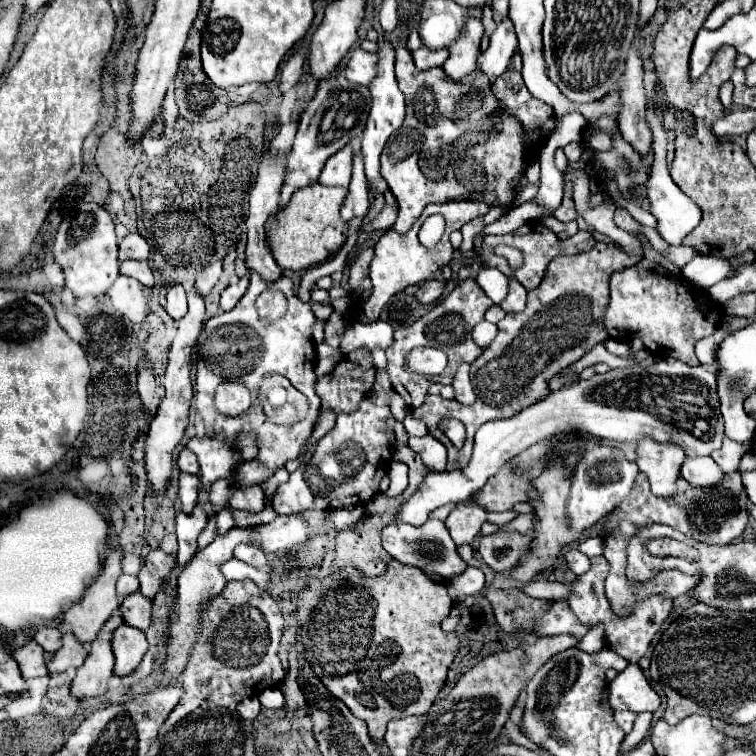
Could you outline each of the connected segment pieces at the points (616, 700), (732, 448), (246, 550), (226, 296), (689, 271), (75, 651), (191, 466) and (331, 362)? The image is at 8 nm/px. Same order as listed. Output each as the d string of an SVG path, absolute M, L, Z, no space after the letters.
M629 664L613 682L609 682L609 704L613 710L655 712L661 698L651 688L639 664Z
M729 438L723 440L723 446L719 450L715 450L711 454L711 458L719 464L719 468L725 472L725 474L731 474L737 470L739 466L739 460L743 458L743 454L749 450L751 446L749 444L737 444Z
M251 542L251 544L237 544L233 556L237 556L239 560L243 560L243 562L247 562L247 564L259 568L259 570L265 570L265 566L267 566L265 552L255 542Z
M243 276L239 278L237 284L229 284L223 294L221 294L221 310L231 310L237 306L239 298L243 298L245 290L249 288L249 276Z
M697 254L681 272L695 287L707 288L725 278L729 272L729 262L723 258Z
M63 634L61 642L63 642L63 646L57 652L47 654L47 658L45 658L49 674L65 672L69 668L79 668L85 662L85 656L87 656L85 646L73 634Z
M187 448L181 450L179 458L177 458L177 466L181 472L187 472L187 474L199 474L199 464L197 464L197 458L193 452L189 452Z
M335 352L333 356L327 356L327 358L319 360L319 362L315 364L315 374L317 374L317 376L325 376L327 372L331 372L331 370L335 368L335 364L337 364L339 360L343 360L343 354L341 354L341 352Z

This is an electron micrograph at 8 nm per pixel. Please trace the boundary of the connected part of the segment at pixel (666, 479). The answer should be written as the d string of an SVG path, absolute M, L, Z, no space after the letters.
M643 438L637 442L637 466L643 474L647 474L651 492L655 496L675 494L675 482L683 460L685 452L675 444L659 444L651 438Z

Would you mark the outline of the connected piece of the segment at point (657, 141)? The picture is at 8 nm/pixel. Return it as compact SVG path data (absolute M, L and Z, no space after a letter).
M649 104L649 114L647 114L651 132L653 132L653 148L655 148L655 164L653 164L653 172L651 178L647 182L647 186L643 188L645 196L651 200L651 214L657 218L659 222L659 234L663 236L663 240L667 240L671 246L681 246L685 236L701 222L701 212L699 208L679 190L679 186L671 180L667 162L665 162L665 154L667 154L667 132L661 126L659 116L653 110L653 104Z

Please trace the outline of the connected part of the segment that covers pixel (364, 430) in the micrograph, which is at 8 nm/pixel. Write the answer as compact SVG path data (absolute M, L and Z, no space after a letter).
M385 370L377 372L375 398L361 400L359 408L349 414L339 414L335 428L317 442L311 464L317 468L323 484L307 484L307 464L293 472L289 482L279 484L271 506L277 514L295 514L301 510L331 510L347 504L367 504L379 494L379 480L385 476L385 464L391 460L391 450L385 440L385 426L389 418L389 390L391 382Z

